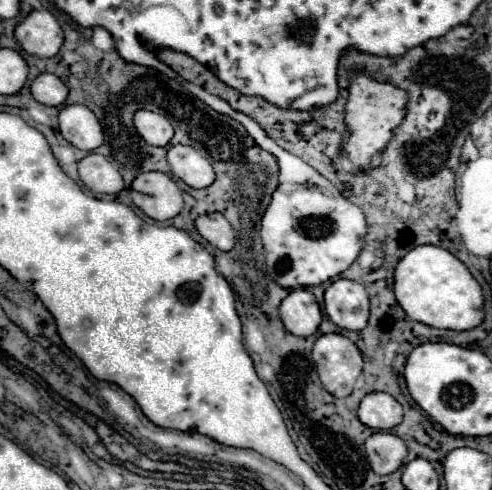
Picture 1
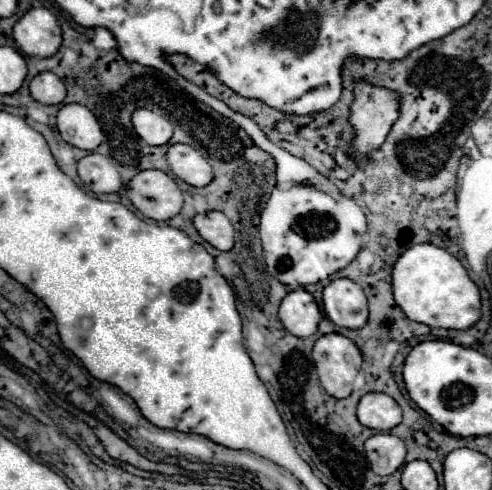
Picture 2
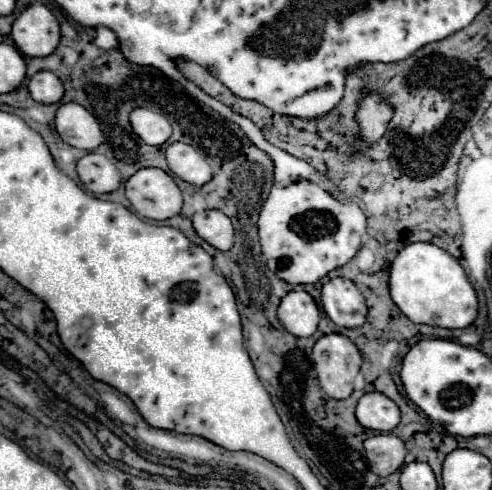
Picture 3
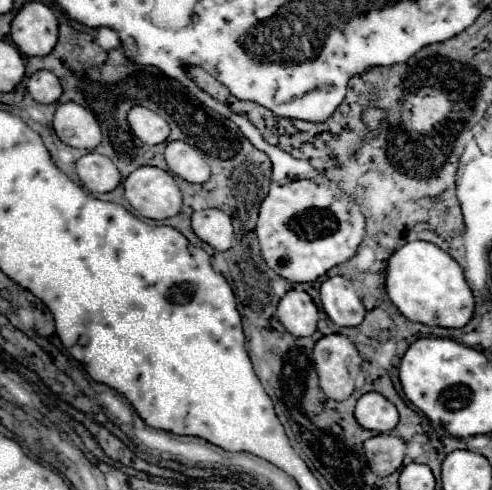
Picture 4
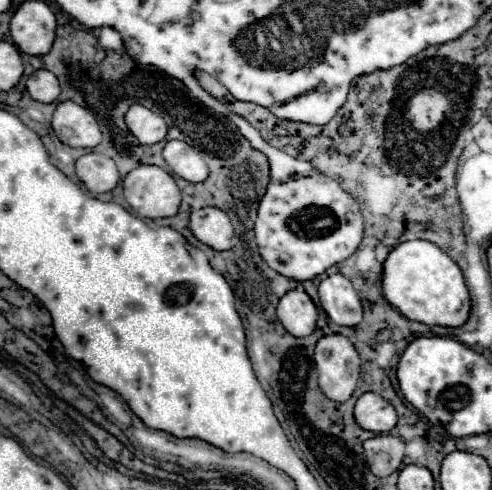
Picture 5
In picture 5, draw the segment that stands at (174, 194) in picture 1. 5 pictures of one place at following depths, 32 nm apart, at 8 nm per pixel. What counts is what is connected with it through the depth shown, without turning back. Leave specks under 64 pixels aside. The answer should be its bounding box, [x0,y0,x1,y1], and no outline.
[122,164,180,218]

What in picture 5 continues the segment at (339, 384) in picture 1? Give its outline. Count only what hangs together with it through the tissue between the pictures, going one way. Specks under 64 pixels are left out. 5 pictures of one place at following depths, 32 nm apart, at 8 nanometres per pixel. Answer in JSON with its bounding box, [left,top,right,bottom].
[314,334,360,402]

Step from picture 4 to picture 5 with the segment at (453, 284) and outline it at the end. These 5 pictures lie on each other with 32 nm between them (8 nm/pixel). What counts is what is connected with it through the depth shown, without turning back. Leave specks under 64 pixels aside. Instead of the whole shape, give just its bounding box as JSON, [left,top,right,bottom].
[382,240,470,326]

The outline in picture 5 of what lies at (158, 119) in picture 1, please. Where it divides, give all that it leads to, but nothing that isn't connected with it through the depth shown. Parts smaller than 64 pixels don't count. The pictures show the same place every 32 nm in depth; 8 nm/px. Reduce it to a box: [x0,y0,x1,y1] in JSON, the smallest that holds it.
[126,104,168,144]

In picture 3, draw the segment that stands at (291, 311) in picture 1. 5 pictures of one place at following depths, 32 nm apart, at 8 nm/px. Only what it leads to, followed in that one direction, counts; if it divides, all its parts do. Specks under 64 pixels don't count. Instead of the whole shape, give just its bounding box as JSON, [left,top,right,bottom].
[278,290,320,336]

